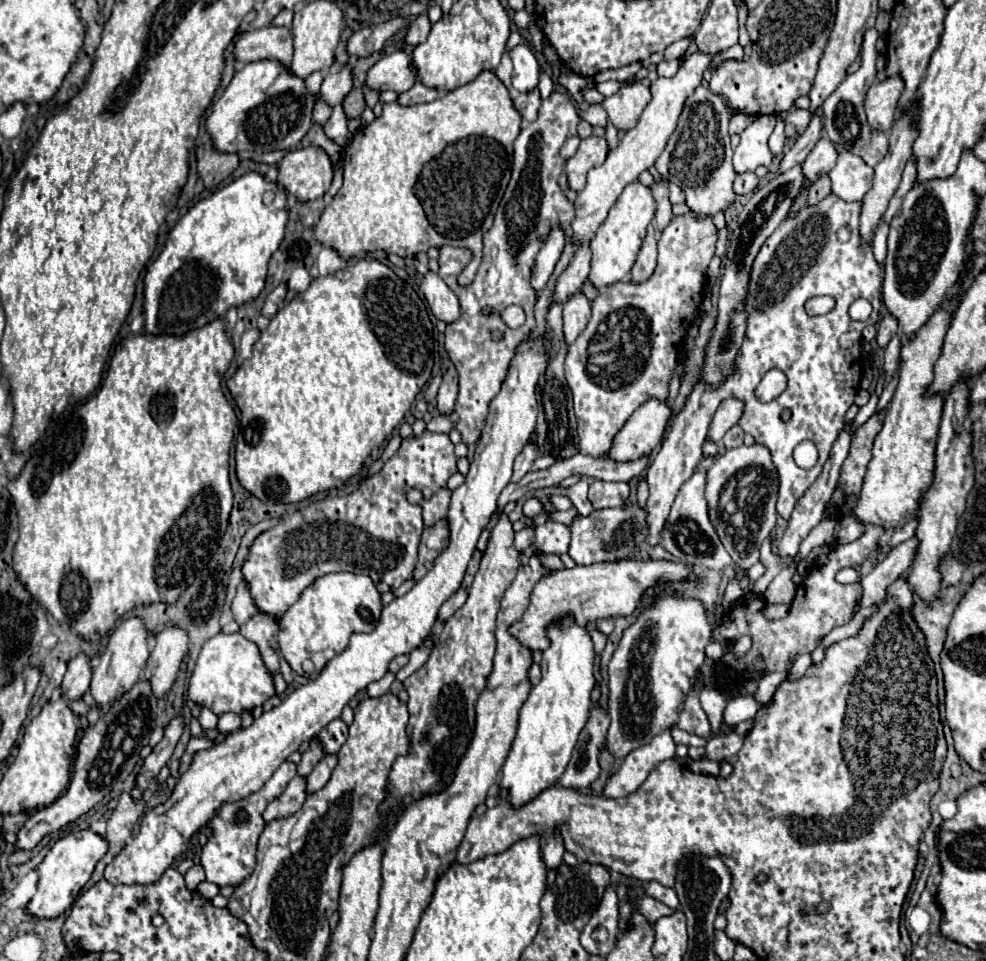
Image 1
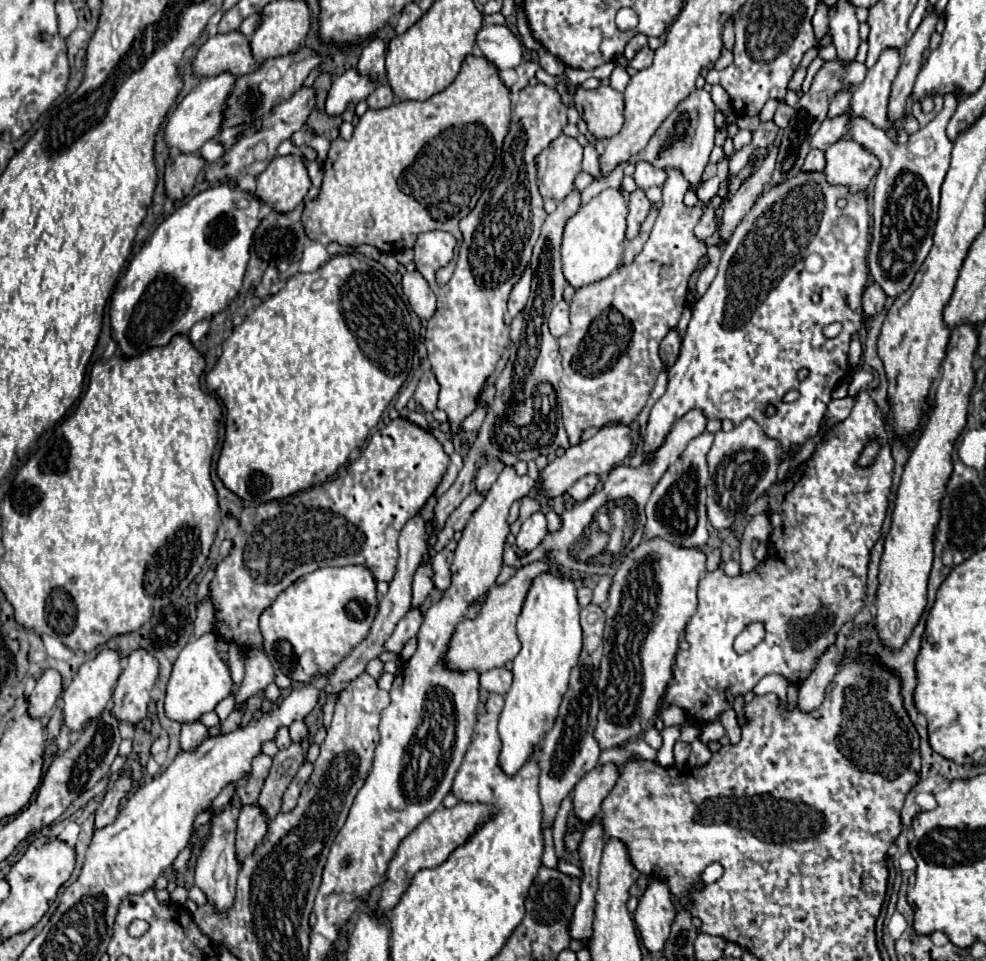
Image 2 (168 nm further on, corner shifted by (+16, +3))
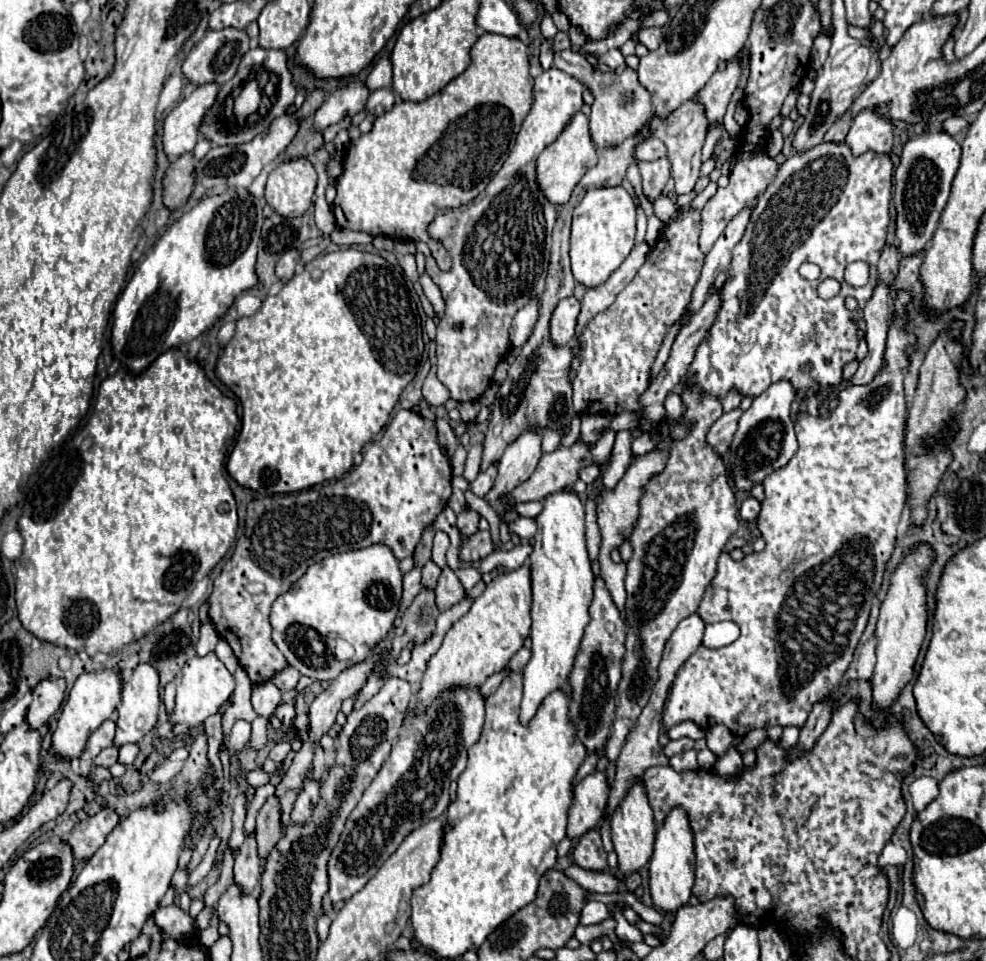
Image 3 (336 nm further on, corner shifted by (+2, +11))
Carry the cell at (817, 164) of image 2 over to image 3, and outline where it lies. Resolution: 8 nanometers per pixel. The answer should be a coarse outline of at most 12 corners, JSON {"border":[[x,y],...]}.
{"border":[[850,110],[830,126],[824,140],[842,142],[854,116]]}

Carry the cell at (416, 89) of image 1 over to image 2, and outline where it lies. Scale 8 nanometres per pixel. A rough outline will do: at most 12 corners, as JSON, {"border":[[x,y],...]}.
{"border":[[380,84],[368,96],[368,108],[392,106],[396,96],[388,84]]}

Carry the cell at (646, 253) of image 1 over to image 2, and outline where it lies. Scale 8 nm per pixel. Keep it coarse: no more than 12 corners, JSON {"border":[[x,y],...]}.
{"border":[[638,188],[628,202],[626,240],[638,236],[650,200]]}

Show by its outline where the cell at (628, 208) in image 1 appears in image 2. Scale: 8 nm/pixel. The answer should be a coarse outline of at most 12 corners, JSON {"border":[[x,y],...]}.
{"border":[[606,188],[568,222],[562,270],[582,288],[624,254],[628,200]]}

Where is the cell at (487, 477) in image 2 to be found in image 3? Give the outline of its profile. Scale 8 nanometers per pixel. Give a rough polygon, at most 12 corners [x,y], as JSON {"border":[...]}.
{"border":[[496,466],[480,472],[470,484],[476,496],[486,496],[494,486]]}

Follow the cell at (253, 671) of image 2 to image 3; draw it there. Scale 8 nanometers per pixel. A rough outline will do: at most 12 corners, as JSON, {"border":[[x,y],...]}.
{"border":[[284,668],[272,682],[280,690],[294,690],[300,672]]}

